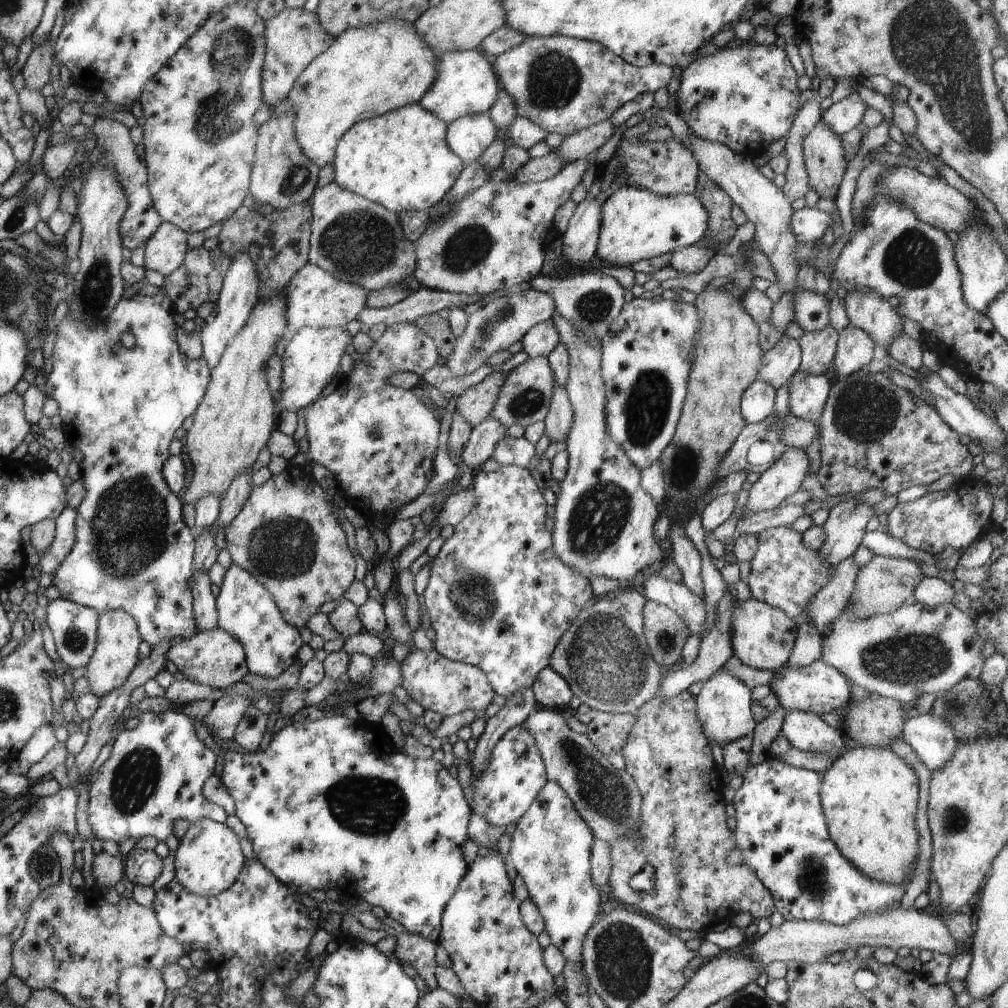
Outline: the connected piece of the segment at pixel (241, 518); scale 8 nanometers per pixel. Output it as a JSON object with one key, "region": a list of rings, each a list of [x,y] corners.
{"region":[[[289,462],[278,476],[272,475],[262,486],[254,486],[243,511],[224,530],[226,549],[232,557],[232,564],[246,569],[268,590],[279,612],[295,628],[306,628],[306,624],[320,612],[324,603],[336,601],[356,580],[356,558],[348,550],[346,532],[342,530],[329,499],[329,495],[313,478],[310,465]]]}

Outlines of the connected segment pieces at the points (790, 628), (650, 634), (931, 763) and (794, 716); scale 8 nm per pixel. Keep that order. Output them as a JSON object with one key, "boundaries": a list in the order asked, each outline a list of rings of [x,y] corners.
{"boundaries":[[[[753,597],[744,601],[738,600],[731,629],[733,655],[752,669],[763,669],[774,674],[788,663],[796,632],[797,622],[792,621],[780,608]]],[[[647,600],[643,607],[644,637],[652,659],[661,666],[681,664],[681,651],[691,636],[684,622],[666,605]]],[[[930,711],[906,720],[901,737],[930,772],[945,767],[959,744],[954,728]]],[[[803,711],[787,712],[781,734],[794,749],[834,754],[834,760],[840,755],[838,752],[843,750],[846,738],[843,732],[828,726],[820,715]]]]}

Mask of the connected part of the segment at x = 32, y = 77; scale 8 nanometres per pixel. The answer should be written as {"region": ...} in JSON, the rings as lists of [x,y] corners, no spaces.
{"region":[[[44,42],[38,47],[34,47],[28,62],[21,70],[24,77],[25,88],[30,91],[41,91],[42,86],[46,86],[52,77],[52,44]]]}

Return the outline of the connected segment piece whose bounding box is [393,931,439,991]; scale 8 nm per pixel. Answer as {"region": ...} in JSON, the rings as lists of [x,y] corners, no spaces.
{"region":[[[404,931],[397,935],[397,948],[393,956],[402,966],[409,965],[416,970],[416,974],[426,981],[429,991],[432,991],[439,987],[435,976],[437,948],[437,942]]]}

